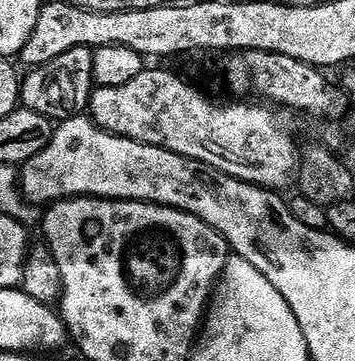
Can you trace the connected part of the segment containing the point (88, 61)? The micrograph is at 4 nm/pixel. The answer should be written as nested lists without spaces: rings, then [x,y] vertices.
[[[89,47],[71,48],[47,64],[32,66],[21,79],[21,103],[33,113],[41,113],[52,121],[82,116],[88,110],[91,93],[97,84],[94,79],[94,55]]]

